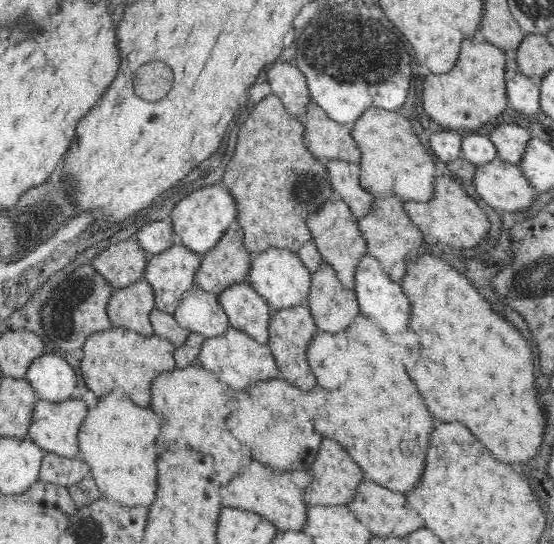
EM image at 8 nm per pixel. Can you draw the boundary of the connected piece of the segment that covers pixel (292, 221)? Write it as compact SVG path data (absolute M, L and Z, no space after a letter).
M272 92L253 106L249 118L239 130L239 144L233 160L227 166L223 176L227 190L237 203L235 226L243 233L245 248L254 254L263 254L270 247L289 249L297 253L302 247L307 232L303 216L314 211L325 199L329 199L331 188L327 184L324 162L313 157L309 149L302 144L302 119L295 118L286 112L281 99Z

